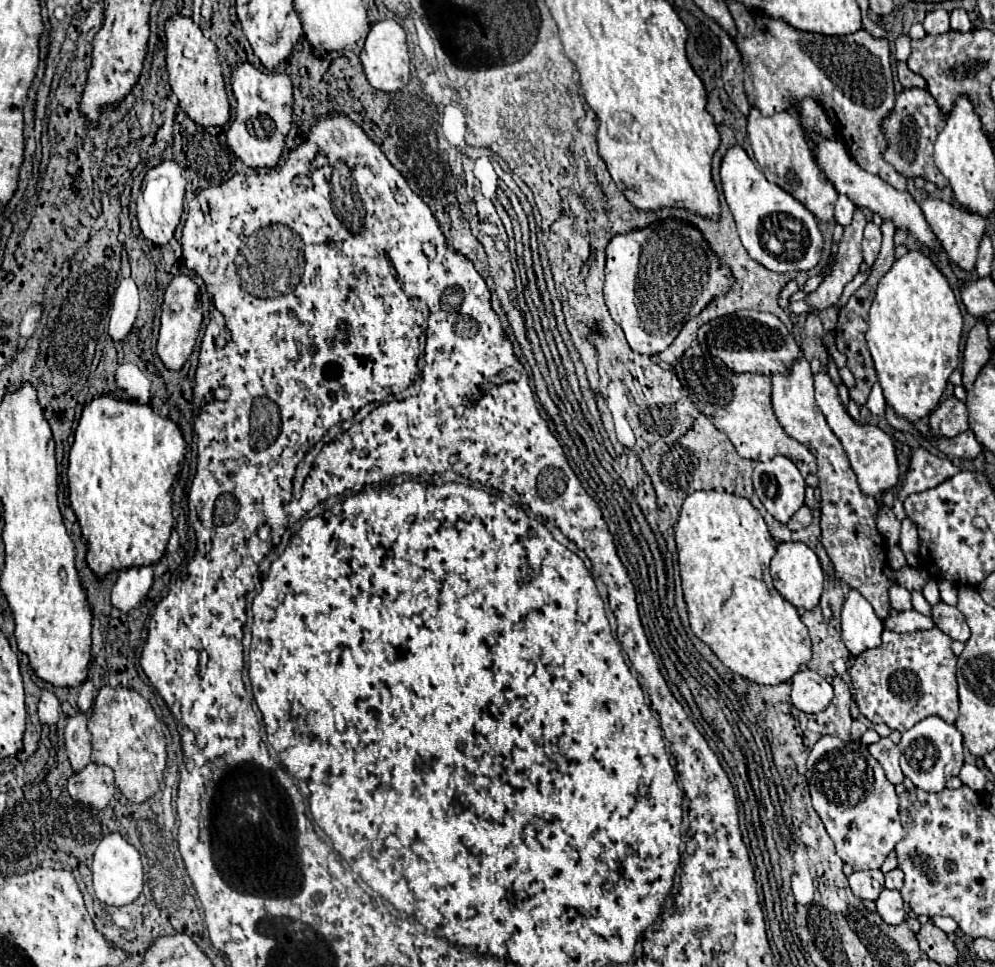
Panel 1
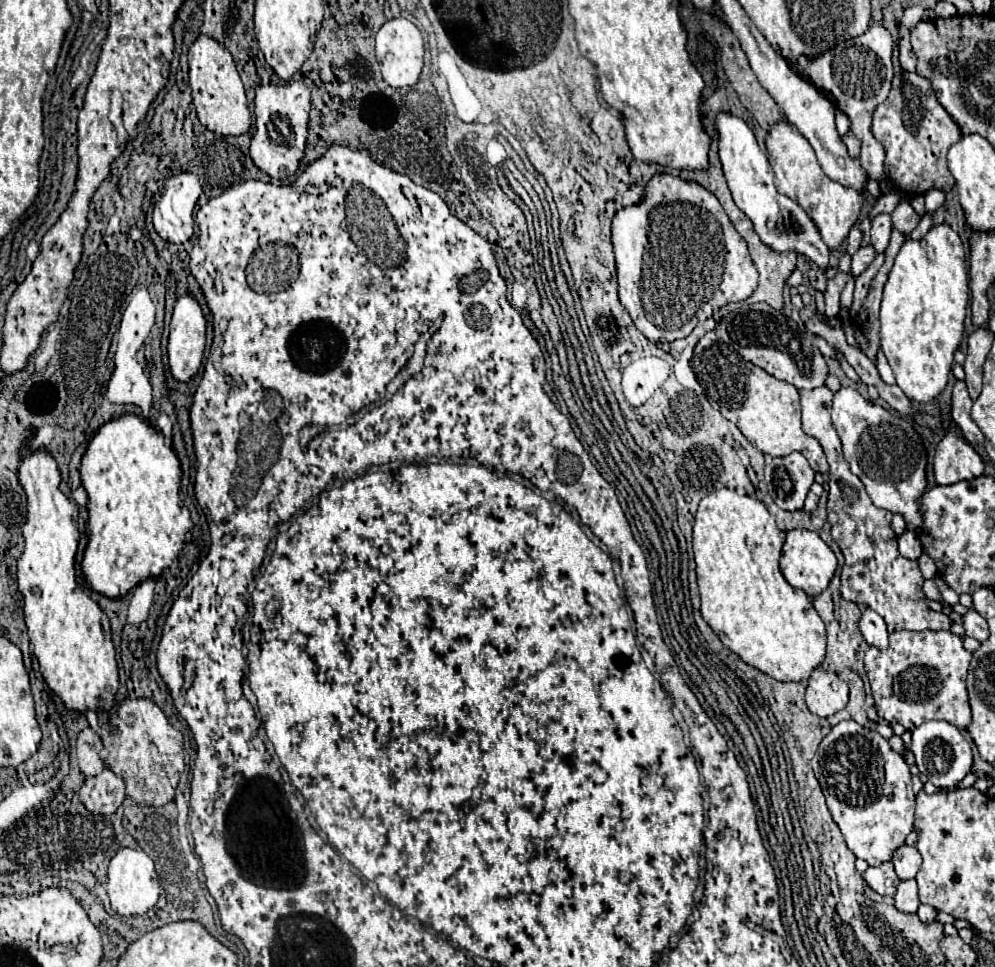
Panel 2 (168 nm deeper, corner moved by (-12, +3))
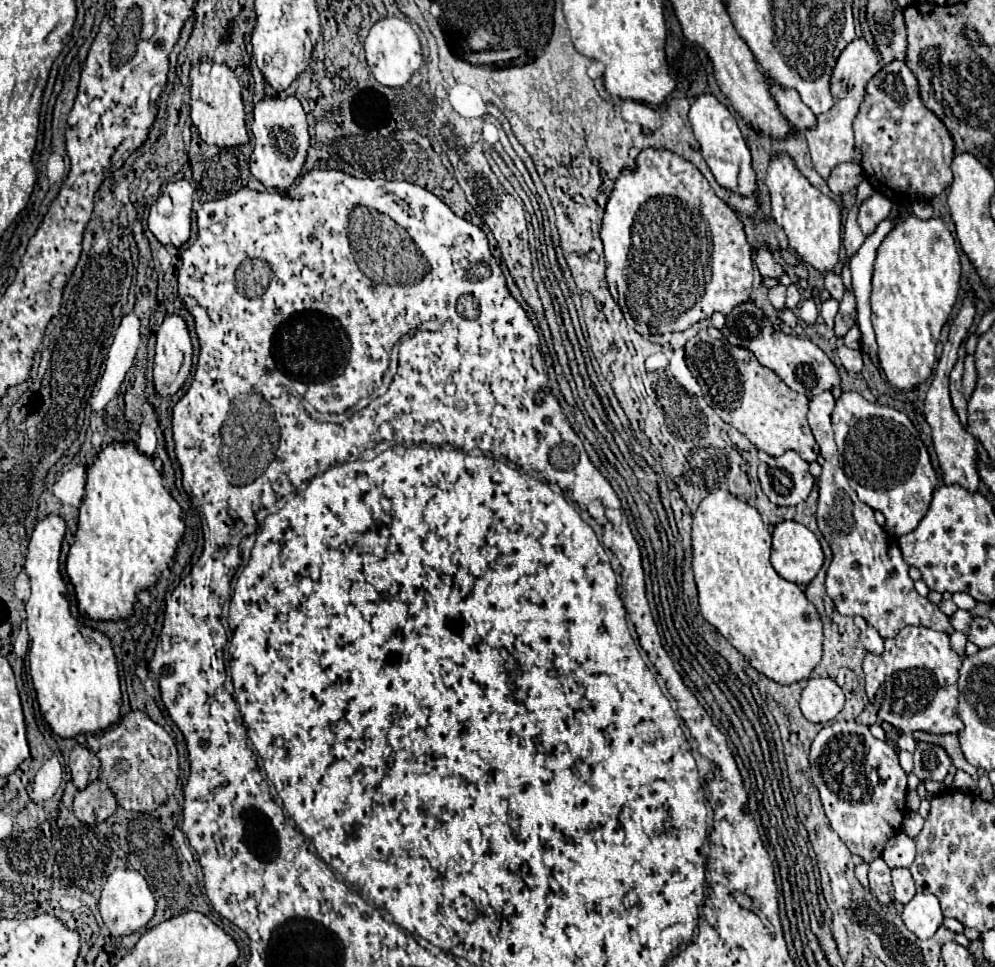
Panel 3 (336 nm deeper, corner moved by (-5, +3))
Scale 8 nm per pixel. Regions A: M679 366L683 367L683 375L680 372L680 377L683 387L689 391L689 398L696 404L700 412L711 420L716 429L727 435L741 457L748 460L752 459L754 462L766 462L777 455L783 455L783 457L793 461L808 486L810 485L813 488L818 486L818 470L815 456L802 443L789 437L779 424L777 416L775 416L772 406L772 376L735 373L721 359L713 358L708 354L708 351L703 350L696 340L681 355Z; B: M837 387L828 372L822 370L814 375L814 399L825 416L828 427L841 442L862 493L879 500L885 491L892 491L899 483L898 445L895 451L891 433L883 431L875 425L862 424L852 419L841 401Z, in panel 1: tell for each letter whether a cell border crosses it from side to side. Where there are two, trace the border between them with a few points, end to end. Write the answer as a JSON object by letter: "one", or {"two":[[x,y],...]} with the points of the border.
{"A":"one","B":"one"}

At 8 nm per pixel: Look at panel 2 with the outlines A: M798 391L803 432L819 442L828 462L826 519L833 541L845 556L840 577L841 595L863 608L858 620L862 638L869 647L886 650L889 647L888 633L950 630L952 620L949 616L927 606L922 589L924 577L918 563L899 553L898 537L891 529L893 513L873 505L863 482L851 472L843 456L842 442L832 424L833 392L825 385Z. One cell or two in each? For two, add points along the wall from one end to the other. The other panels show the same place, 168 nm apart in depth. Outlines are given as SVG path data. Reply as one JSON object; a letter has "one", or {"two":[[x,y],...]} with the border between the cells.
{"A":{"two":[[863,608],[865,606],[873,608],[883,618],[888,632]]}}

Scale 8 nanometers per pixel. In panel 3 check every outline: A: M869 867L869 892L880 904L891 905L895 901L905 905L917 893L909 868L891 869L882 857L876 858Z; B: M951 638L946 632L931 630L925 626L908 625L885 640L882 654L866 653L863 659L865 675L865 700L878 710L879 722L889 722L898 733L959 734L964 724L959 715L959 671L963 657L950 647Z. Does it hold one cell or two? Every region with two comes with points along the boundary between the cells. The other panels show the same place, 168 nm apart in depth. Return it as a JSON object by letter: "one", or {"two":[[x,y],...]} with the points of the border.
{"A":{"two":[[891,869],[890,880],[895,900]]},"B":"one"}

